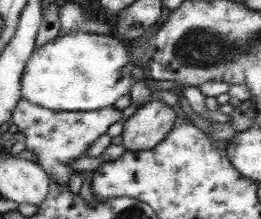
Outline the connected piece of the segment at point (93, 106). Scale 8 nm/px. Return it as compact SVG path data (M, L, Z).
M82 30L66 32L62 36L54 36L52 40L33 50L24 64L20 76L20 93L22 99L30 101L32 105L64 112L91 112L113 105L114 101L125 92L130 91L134 80L131 71L134 65L130 61L127 42L114 35L98 35Z

